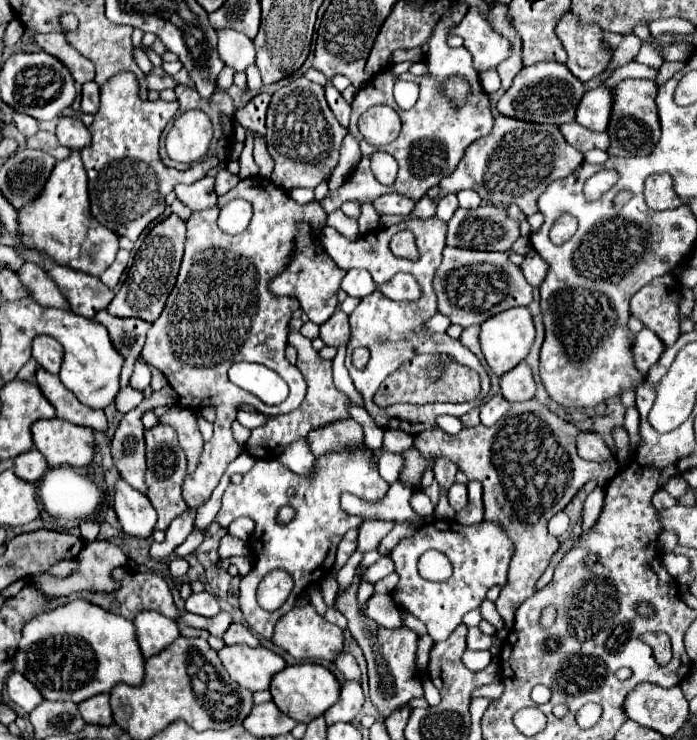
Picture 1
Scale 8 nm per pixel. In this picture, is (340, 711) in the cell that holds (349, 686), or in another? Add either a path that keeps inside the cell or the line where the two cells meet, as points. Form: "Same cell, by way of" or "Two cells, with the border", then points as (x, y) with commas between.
Same cell, by way of (343, 713)

